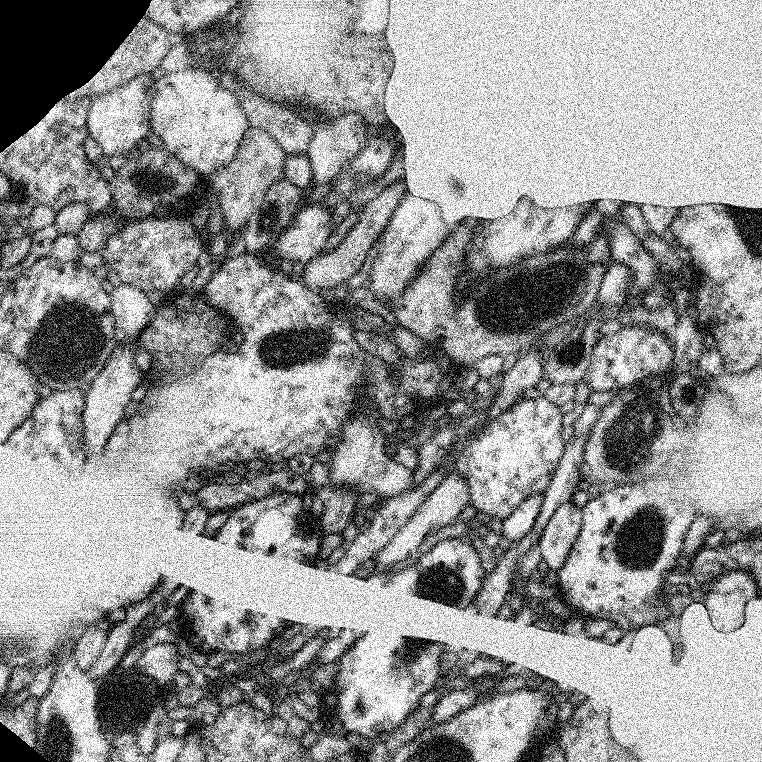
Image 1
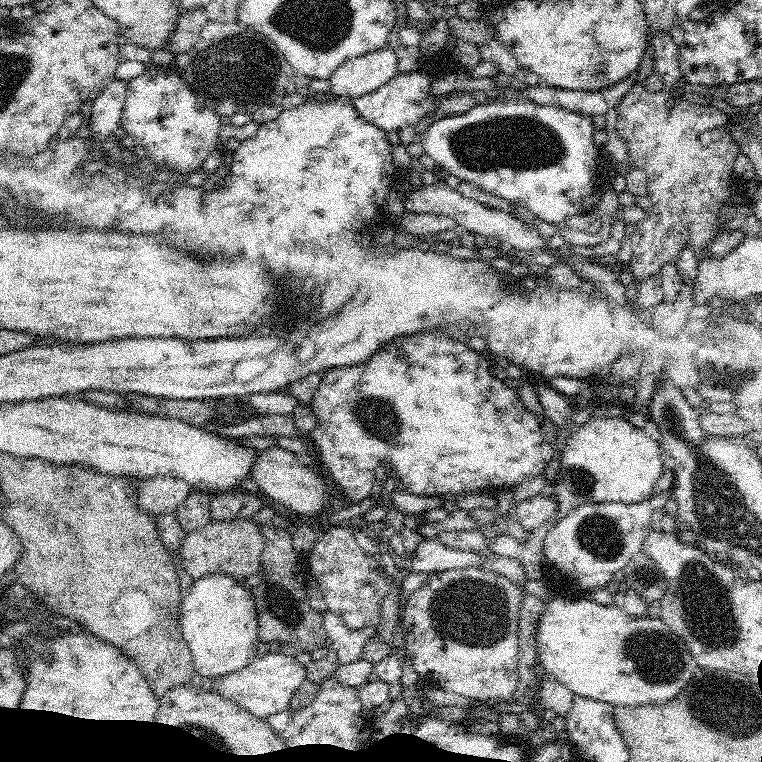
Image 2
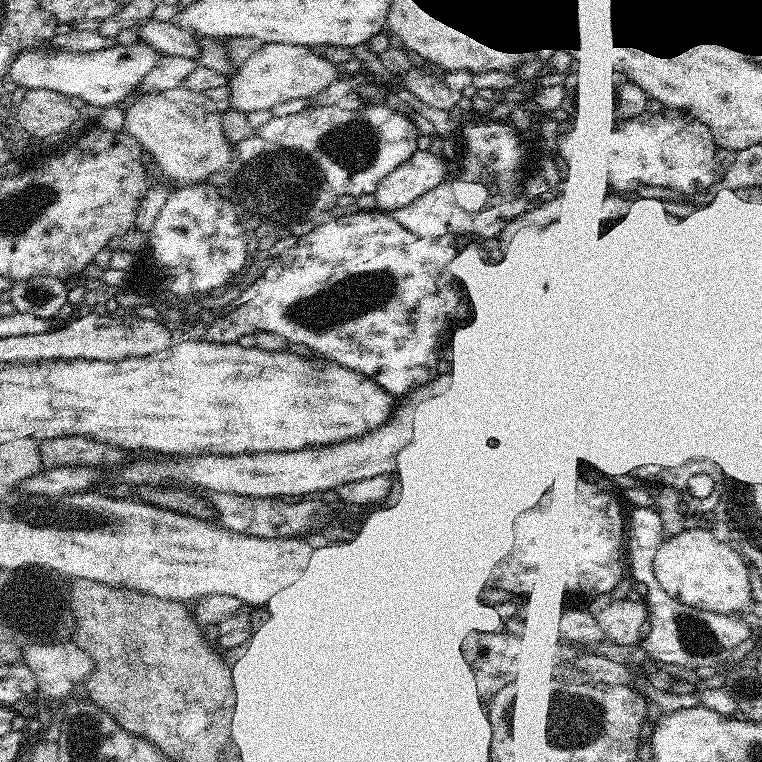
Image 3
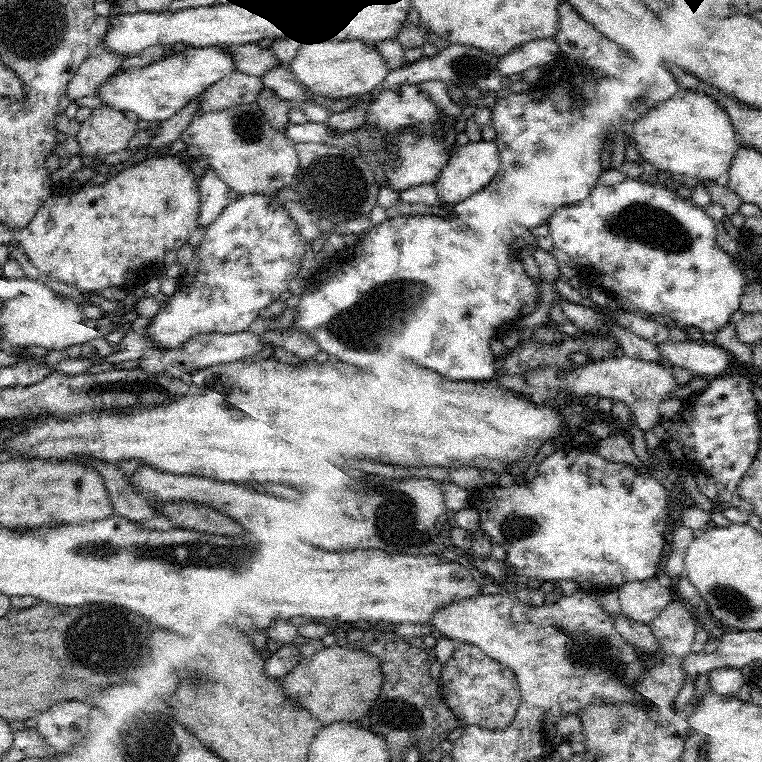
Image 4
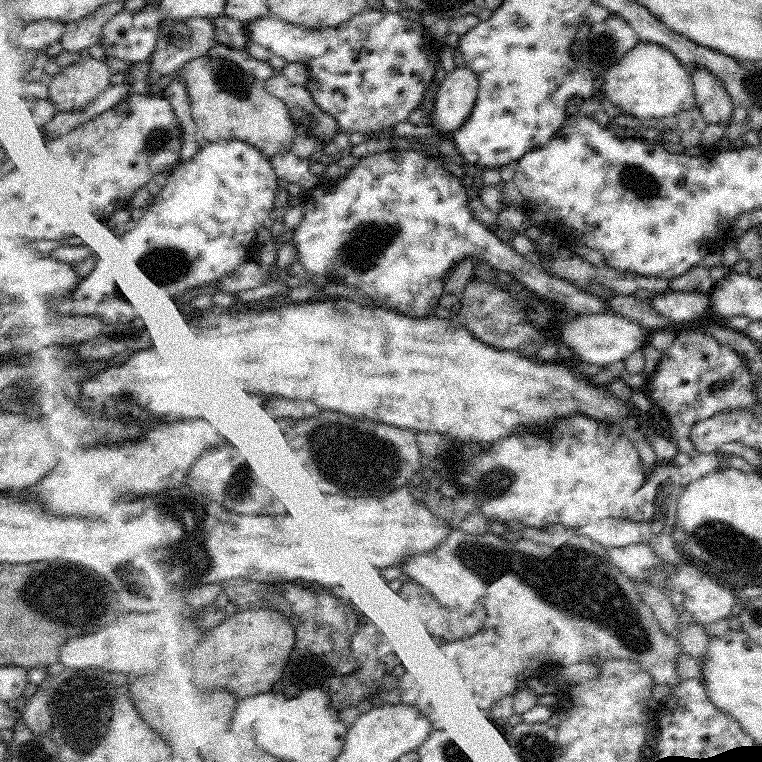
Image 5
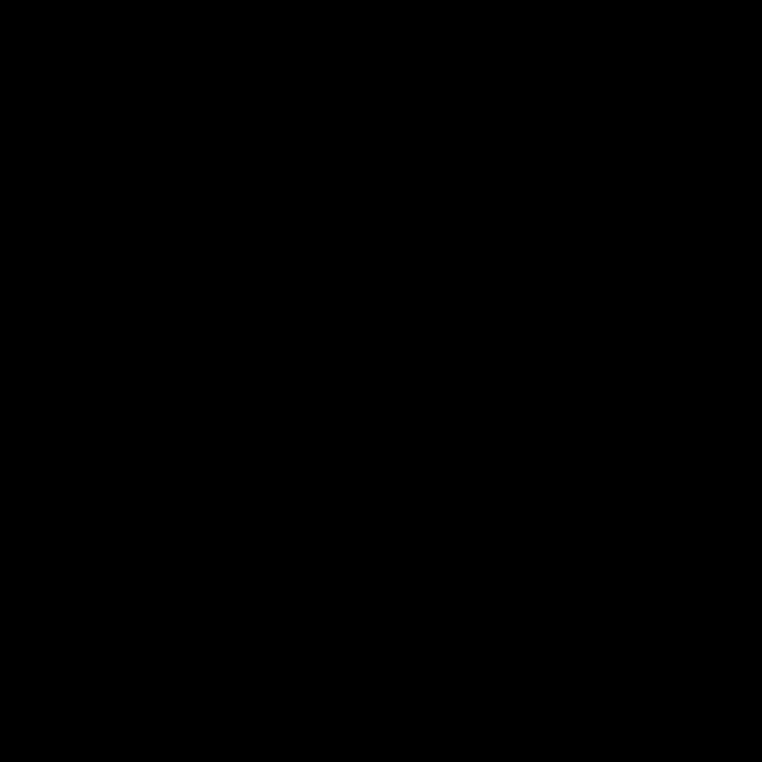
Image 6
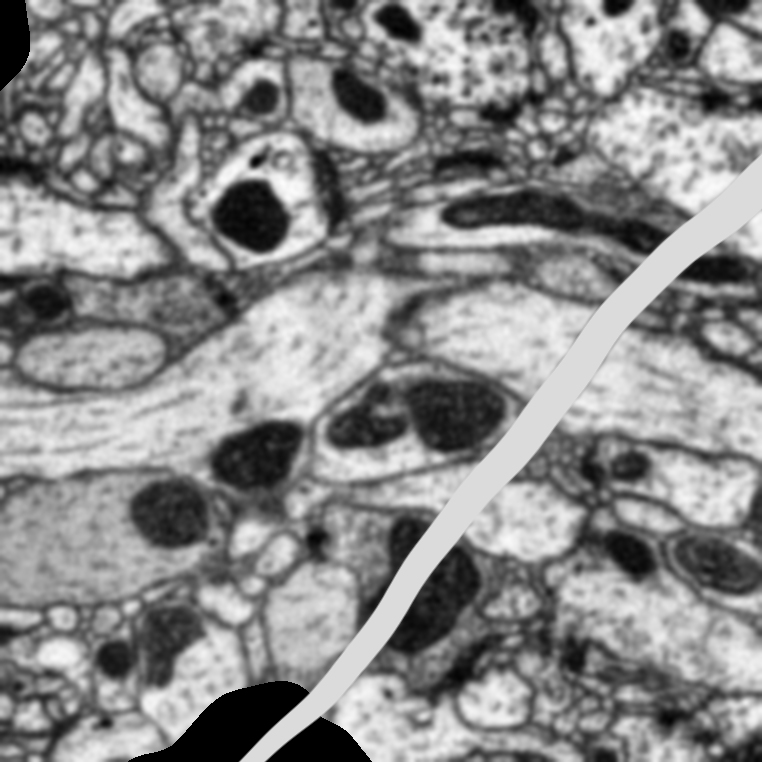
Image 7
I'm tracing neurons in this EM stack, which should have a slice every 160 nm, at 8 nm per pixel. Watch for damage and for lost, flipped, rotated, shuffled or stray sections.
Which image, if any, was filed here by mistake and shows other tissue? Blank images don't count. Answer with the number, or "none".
none

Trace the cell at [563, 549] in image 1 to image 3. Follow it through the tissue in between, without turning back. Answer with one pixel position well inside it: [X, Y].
[412, 179]

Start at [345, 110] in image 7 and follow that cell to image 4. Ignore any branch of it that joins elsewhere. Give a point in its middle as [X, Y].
[244, 150]

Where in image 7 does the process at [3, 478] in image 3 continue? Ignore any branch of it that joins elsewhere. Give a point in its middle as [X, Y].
[110, 357]

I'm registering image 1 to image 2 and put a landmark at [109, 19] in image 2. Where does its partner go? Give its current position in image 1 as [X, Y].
[744, 358]

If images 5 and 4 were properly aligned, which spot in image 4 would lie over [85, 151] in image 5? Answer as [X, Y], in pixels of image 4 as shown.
[115, 209]

